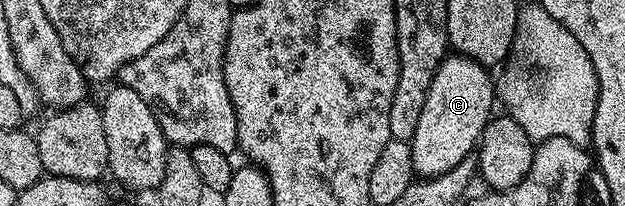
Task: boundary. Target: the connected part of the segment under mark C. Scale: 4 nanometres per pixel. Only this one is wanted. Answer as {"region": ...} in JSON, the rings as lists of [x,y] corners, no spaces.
{"region":[[[448,55],[437,67],[433,83],[429,83],[429,95],[425,95],[425,107],[421,119],[417,119],[417,131],[413,131],[411,154],[413,167],[420,178],[440,177],[457,163],[476,152],[483,129],[493,116],[497,105],[497,85],[484,66],[473,59]]]}

